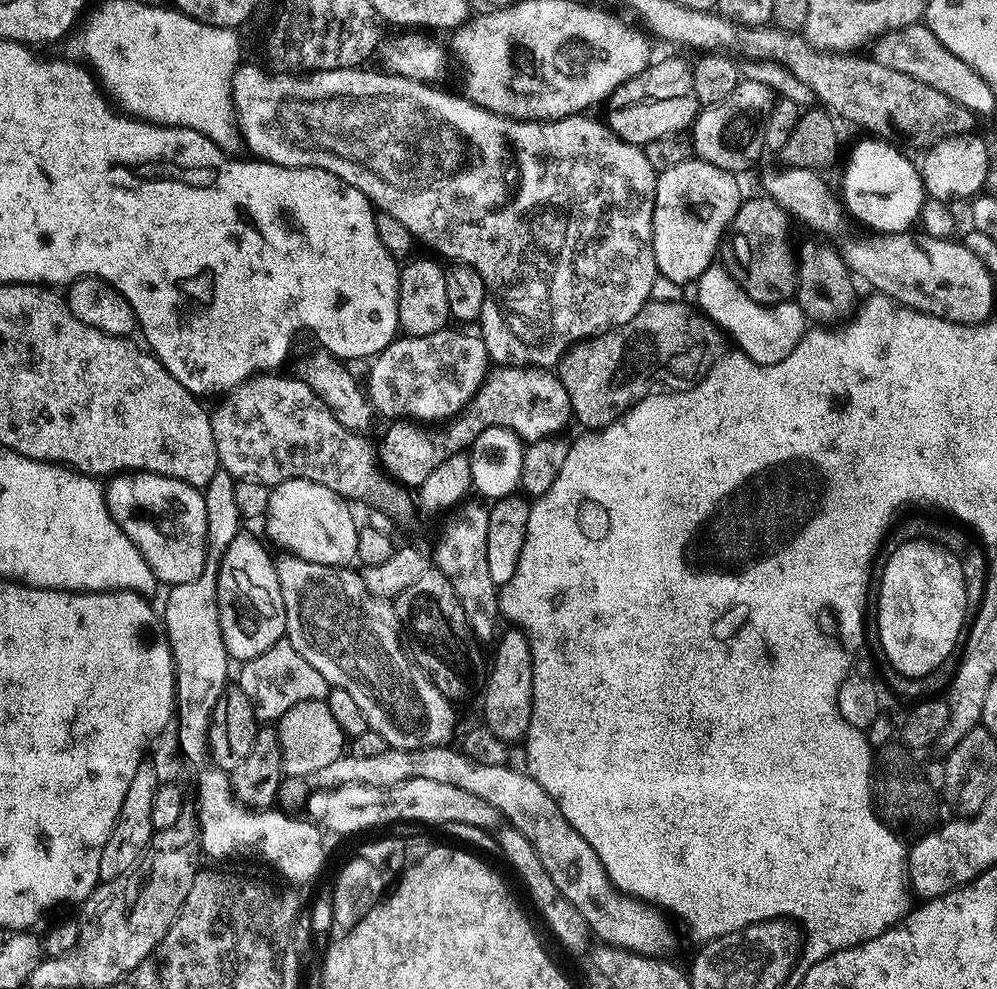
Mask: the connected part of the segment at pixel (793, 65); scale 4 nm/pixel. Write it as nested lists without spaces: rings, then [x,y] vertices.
[[[765,26],[753,30],[748,30],[743,33],[744,35],[744,48],[749,52],[749,57],[775,60],[782,66],[790,70],[799,81],[809,85],[814,90],[817,99],[821,105],[824,105],[835,117],[841,121],[849,120],[852,124],[857,124],[860,128],[865,128],[865,133],[871,134],[876,138],[896,138],[892,136],[901,136],[908,144],[913,144],[914,147],[920,148],[919,150],[927,150],[932,144],[939,142],[940,139],[945,139],[950,135],[962,135],[964,132],[972,132],[976,128],[975,124],[978,123],[977,117],[970,111],[966,110],[966,106],[962,106],[958,102],[954,102],[950,98],[946,98],[946,94],[942,94],[938,90],[934,90],[934,86],[926,86],[926,82],[918,82],[918,78],[910,78],[910,74],[898,74],[898,70],[890,70],[890,66],[882,66],[879,62],[869,58],[864,54],[833,54],[831,52],[817,52],[803,35],[793,34],[790,32],[783,32],[781,28],[775,26]]]

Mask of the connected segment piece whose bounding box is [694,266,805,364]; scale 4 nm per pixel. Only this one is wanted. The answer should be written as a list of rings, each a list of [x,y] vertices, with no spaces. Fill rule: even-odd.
[[[713,266],[701,274],[699,280],[695,281],[696,300],[699,311],[703,312],[708,319],[715,321],[730,337],[737,349],[749,356],[759,364],[773,364],[782,362],[798,346],[802,335],[800,320],[805,319],[803,310],[795,302],[782,304],[769,304],[767,306],[754,302],[738,286],[738,282],[730,275],[727,267]]]

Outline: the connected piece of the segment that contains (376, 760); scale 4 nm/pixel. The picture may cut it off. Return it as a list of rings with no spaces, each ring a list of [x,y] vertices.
[[[443,744],[418,750],[388,747],[384,753],[371,755],[370,758],[356,758],[349,754],[340,756],[338,762],[330,762],[330,766],[324,768],[322,773],[324,783],[322,784],[325,789],[333,789],[341,784],[365,784],[366,786],[389,788],[395,784],[406,782],[410,778],[427,778],[433,782],[446,782],[450,786],[459,786],[462,790],[477,795],[478,798],[486,798],[486,802],[490,802],[497,808],[501,817],[511,827],[518,829],[528,839],[530,846],[534,846],[534,850],[538,850],[538,858],[542,862],[542,866],[546,866],[546,874],[550,874],[550,882],[554,882],[554,886],[558,886],[560,893],[578,910],[578,914],[582,914],[591,935],[595,939],[596,936],[600,939],[597,941],[614,948],[624,948],[627,952],[640,952],[644,956],[660,958],[668,954],[664,952],[670,951],[676,944],[676,936],[672,933],[671,926],[668,925],[669,917],[647,900],[639,900],[632,895],[621,894],[612,885],[612,879],[606,874],[598,854],[594,854],[594,846],[590,846],[590,842],[586,842],[586,838],[582,838],[582,834],[578,834],[578,830],[574,830],[574,826],[570,826],[570,822],[566,822],[566,814],[562,814],[562,810],[558,810],[554,798],[550,798],[550,794],[546,794],[546,790],[542,790],[542,786],[538,786],[535,778],[523,771],[520,772],[515,772],[508,764],[482,766],[455,747]]]

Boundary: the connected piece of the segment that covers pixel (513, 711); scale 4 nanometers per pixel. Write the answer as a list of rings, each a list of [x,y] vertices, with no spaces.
[[[512,626],[500,640],[496,657],[491,657],[490,671],[482,688],[484,696],[483,723],[497,738],[505,742],[523,741],[528,734],[532,713],[532,655],[524,633]]]

